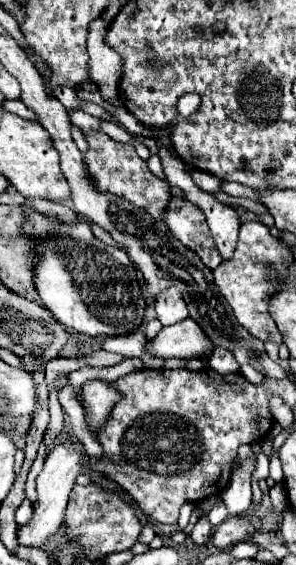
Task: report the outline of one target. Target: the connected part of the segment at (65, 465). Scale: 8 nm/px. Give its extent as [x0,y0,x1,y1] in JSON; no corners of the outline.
[17,436,83,548]

